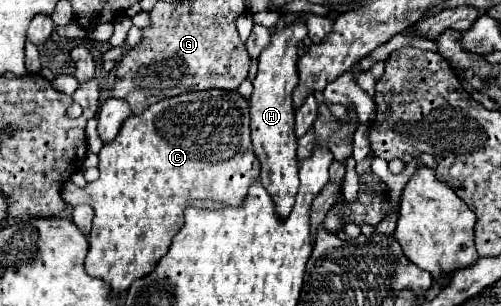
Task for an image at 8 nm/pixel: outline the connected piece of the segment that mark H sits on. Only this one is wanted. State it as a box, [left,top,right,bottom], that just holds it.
[249,19,307,217]

